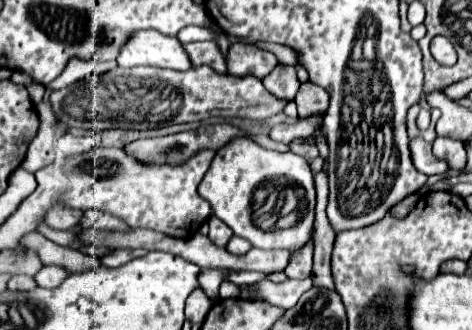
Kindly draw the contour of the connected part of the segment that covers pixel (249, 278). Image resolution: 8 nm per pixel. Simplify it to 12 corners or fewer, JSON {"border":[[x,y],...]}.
{"border":[[233,272],[225,278],[240,287],[260,281],[268,274],[262,272]]}

